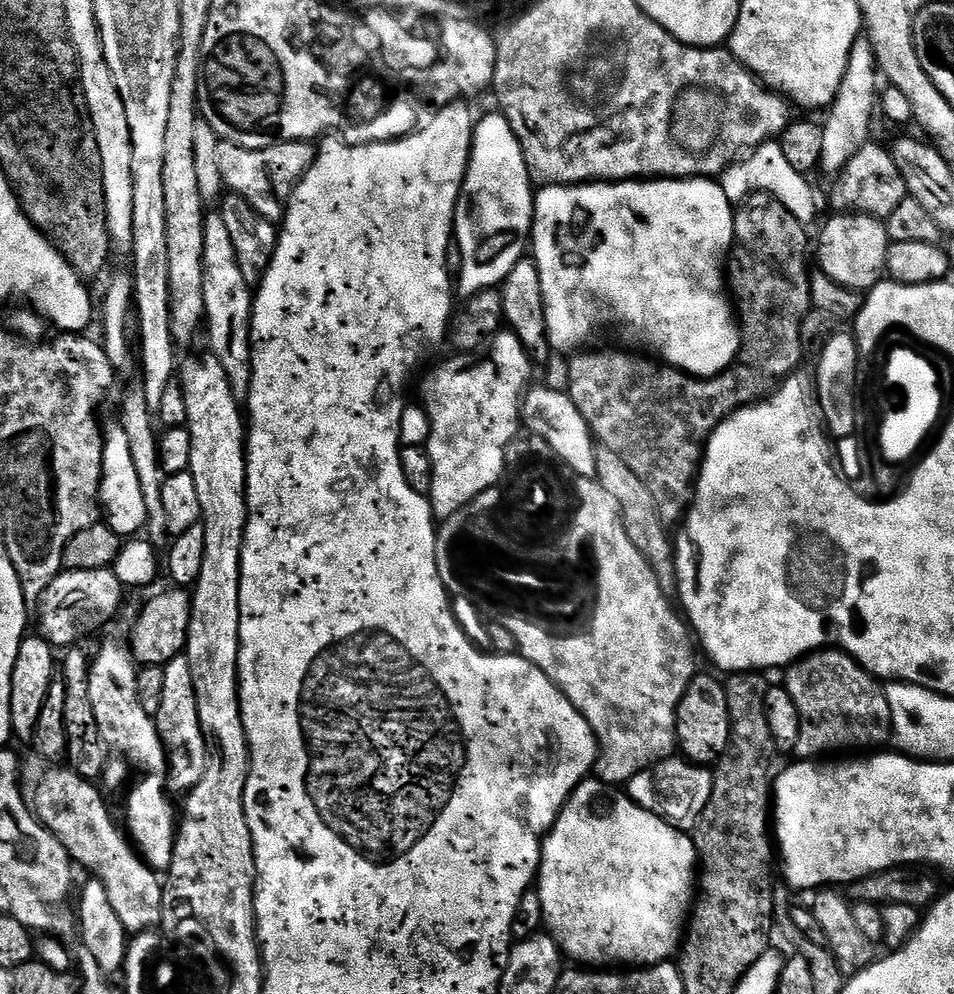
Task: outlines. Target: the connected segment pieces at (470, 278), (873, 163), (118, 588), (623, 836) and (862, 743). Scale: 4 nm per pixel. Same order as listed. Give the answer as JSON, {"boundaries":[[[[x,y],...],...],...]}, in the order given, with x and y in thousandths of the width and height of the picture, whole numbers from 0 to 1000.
{"boundaries":[[[[517,111],[513,117],[507,117],[498,122],[495,131],[495,150],[493,151],[493,159],[491,160],[491,170],[486,176],[486,182],[482,188],[482,198],[478,204],[478,220],[476,222],[476,245],[482,248],[482,282],[480,278],[480,290],[486,293],[487,299],[501,296],[510,290],[520,290],[528,285],[530,276],[535,276],[535,272],[539,272],[539,268],[544,262],[550,261],[551,246],[556,241],[558,231],[558,215],[560,212],[560,182],[553,176],[553,168],[549,162],[549,149],[545,145],[545,141],[539,135],[539,131],[535,127],[535,123],[523,112]]],[[[911,143],[887,163],[883,172],[875,174],[872,194],[868,201],[872,204],[871,212],[876,215],[896,215],[915,217],[917,221],[930,222],[933,215],[950,200],[952,188],[950,179],[945,179],[945,171],[941,171],[941,163],[937,163],[934,152],[917,143]]],[[[117,571],[103,573],[66,574],[52,586],[46,600],[40,606],[42,612],[41,639],[45,640],[56,653],[70,654],[85,647],[87,640],[104,634],[122,620],[130,604],[131,589],[126,587]]],[[[628,783],[611,785],[601,795],[600,801],[592,807],[587,821],[580,829],[579,836],[574,838],[568,849],[564,896],[566,910],[570,916],[569,929],[587,954],[588,959],[594,965],[596,962],[600,968],[608,972],[678,972],[703,967],[714,953],[715,939],[718,937],[719,927],[722,925],[723,914],[727,909],[727,894],[731,889],[732,862],[730,860],[729,844],[720,836],[711,834],[704,829],[699,829],[681,815],[675,815],[673,811],[669,811],[659,803],[657,796],[635,789]]],[[[867,650],[860,653],[857,656],[849,656],[846,660],[841,661],[839,664],[833,664],[831,668],[827,668],[824,675],[821,677],[822,684],[820,684],[820,691],[826,695],[828,702],[832,706],[832,710],[839,719],[839,737],[834,743],[834,752],[832,754],[832,761],[839,767],[851,767],[856,763],[864,763],[867,757],[885,757],[881,759],[889,759],[892,753],[910,753],[906,755],[918,755],[923,751],[932,747],[933,741],[936,739],[935,735],[935,719],[933,718],[933,706],[927,697],[927,688],[919,684],[918,681],[913,680],[909,674],[899,667],[890,656],[882,656],[878,652],[869,652]]]]}

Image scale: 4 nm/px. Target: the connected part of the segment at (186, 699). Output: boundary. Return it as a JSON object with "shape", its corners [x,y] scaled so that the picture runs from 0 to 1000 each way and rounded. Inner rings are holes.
{"shape":[[[193,658],[184,660],[177,668],[171,669],[171,673],[170,706],[161,723],[168,745],[172,747],[173,754],[178,755],[178,768],[174,773],[175,795],[180,799],[183,799],[183,797],[196,799],[204,793],[210,785],[210,780],[213,779],[216,768],[216,745],[208,722],[208,702],[203,698],[203,681],[199,679],[199,666],[196,659]]]}

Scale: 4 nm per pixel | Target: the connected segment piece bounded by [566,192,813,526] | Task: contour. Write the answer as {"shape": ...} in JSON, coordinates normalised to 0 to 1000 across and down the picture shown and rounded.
{"shape":[[[789,193],[783,201],[779,202],[770,210],[769,216],[771,219],[769,235],[771,237],[767,240],[767,252],[761,263],[761,286],[765,291],[766,301],[769,303],[769,313],[778,323],[776,326],[776,354],[771,357],[770,366],[765,367],[754,378],[731,380],[722,378],[720,374],[714,374],[713,371],[705,370],[704,367],[697,366],[691,361],[680,360],[678,357],[675,357],[676,359],[666,358],[662,354],[616,354],[617,352],[608,352],[595,364],[597,368],[597,388],[593,396],[614,421],[622,440],[632,450],[644,453],[644,457],[648,457],[648,461],[652,461],[652,465],[656,465],[656,469],[660,469],[660,473],[665,473],[665,477],[669,477],[669,481],[673,481],[673,485],[677,485],[677,489],[681,489],[681,497],[686,497],[686,505],[690,509],[692,519],[696,522],[697,528],[700,529],[712,528],[724,508],[730,480],[734,474],[736,452],[741,448],[742,440],[755,428],[755,424],[761,419],[766,419],[775,410],[791,406],[808,398],[823,380],[831,377],[838,371],[834,369],[838,368],[839,362],[844,361],[843,349],[841,348],[841,324],[843,323],[843,317],[852,311],[851,284],[849,273],[847,274],[847,258],[849,262],[849,245],[847,249],[848,230],[839,225],[836,219],[832,219],[832,215],[828,215],[828,211],[824,211],[824,207],[820,207],[820,203],[816,203],[816,199],[805,196],[804,193]]]}

